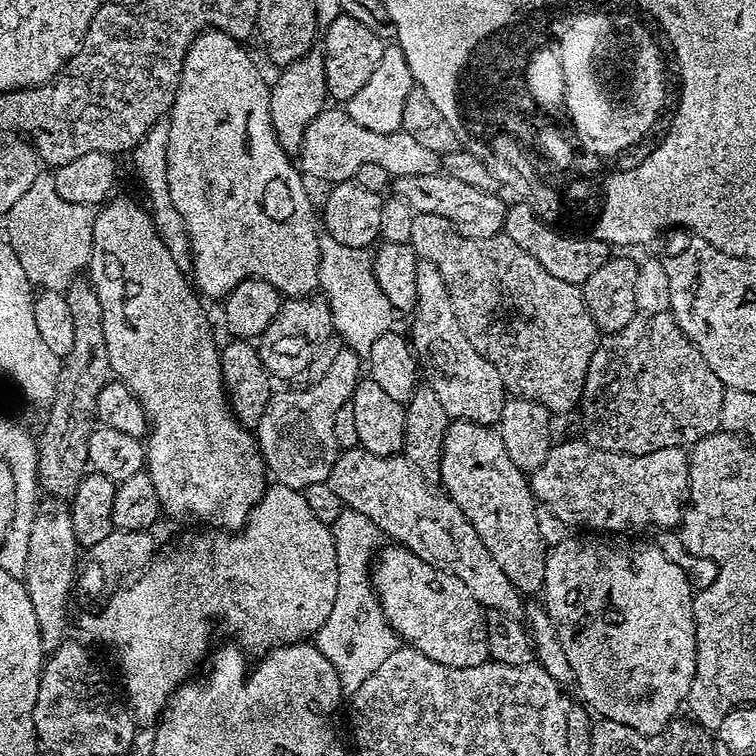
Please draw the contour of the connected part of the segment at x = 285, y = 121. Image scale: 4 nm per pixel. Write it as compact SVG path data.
M314 46L298 62L288 65L278 75L269 89L271 121L274 122L276 137L284 152L294 156L300 151L306 126L324 110L328 100L323 49Z

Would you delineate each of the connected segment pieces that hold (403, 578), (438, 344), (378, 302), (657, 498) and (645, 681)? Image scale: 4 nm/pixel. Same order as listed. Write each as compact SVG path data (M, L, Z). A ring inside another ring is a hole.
M395 542L387 546L389 548L381 547L375 557L371 580L385 617L399 639L405 645L426 654L426 658L442 662L442 666L469 668L485 663L489 655L488 643L484 637L484 617L474 594L470 594L470 590L466 590L466 586L462 586L462 582L454 578L454 574L443 568L430 566L430 562L422 562L422 558L415 556L408 548L401 548Z
M446 282L440 284L440 304L436 304L436 312L424 312L424 304L414 304L411 309L412 332L410 343L416 354L419 371L426 379L427 387L438 394L438 402L446 409L452 420L469 420L476 424L476 416L493 416L499 421L502 406L506 399L506 389L498 370L462 334L462 326L458 326L458 318L454 318L454 306L450 294L446 290ZM464 400L472 400L472 404L464 404Z
M323 233L319 242L320 288L331 307L332 324L341 341L366 362L375 339L391 331L395 309L377 284L371 255L362 248L345 246Z
M582 438L553 443L546 462L531 473L532 494L566 525L576 528L597 528L600 534L620 534L623 528L672 528L681 523L686 511L682 489L688 479L688 452L683 448L663 448L641 456L607 452L590 446Z
M569 538L555 545L548 552L542 603L547 608L554 626L558 630L558 642L562 642L562 650L566 650L566 658L570 661L570 670L574 677L575 687L580 687L579 699L597 717L614 722L622 722L622 726L630 726L630 730L638 730L646 738L663 733L664 727L677 715L679 708L685 707L690 686L694 682L696 669L696 623L694 622L694 587L688 576L659 548L656 544L639 544L636 540L620 540L616 538L596 538L600 540L575 540Z

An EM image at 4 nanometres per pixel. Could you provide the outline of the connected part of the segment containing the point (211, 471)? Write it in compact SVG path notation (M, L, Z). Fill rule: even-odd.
M117 195L111 202L105 203L96 212L96 225L92 235L90 279L93 287L96 288L98 300L102 304L106 349L110 360L111 375L129 386L138 400L142 402L148 416L150 431L145 441L145 469L158 493L161 511L166 516L212 518L223 529L241 529L247 523L249 513L252 512L252 508L259 502L261 494L268 486L268 481L266 481L268 471L264 458L260 453L259 445L256 443L255 435L249 429L241 427L228 405L227 396L224 393L224 383L222 382L220 346L219 343L216 344L212 324L201 304L203 303L201 297L197 294L185 271L178 266L177 260L170 254L169 248L152 220L151 213L142 204L140 206L124 196L119 196Z

